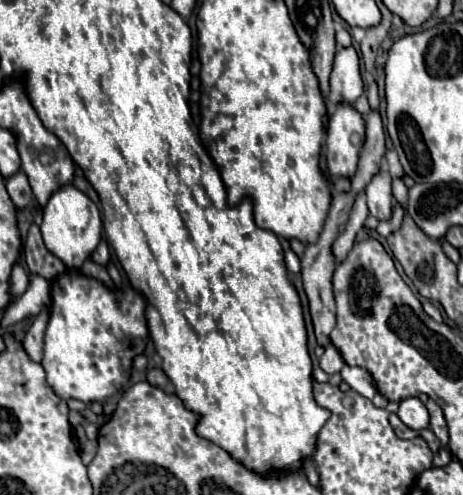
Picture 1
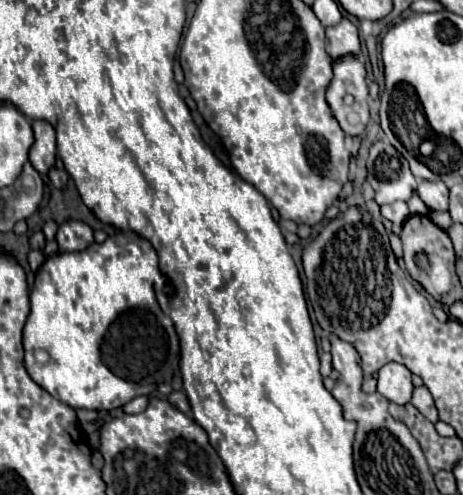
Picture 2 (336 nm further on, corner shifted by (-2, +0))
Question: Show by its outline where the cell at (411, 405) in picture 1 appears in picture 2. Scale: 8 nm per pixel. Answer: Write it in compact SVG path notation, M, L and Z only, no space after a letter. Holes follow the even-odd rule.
M398 362L384 364L378 370L376 382L378 382L378 392L390 402L406 404L410 400L414 386L410 380L410 370L404 364L398 364Z

